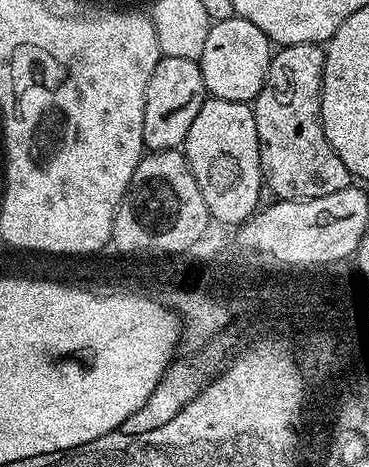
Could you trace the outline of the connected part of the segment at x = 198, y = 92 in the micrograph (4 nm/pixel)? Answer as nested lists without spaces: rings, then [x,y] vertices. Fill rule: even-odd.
[[[163,56],[147,83],[144,149],[152,152],[163,152],[167,148],[178,149],[185,134],[189,134],[189,126],[193,126],[193,118],[197,118],[197,110],[201,110],[206,96],[207,88],[203,85],[203,75],[196,61]]]

